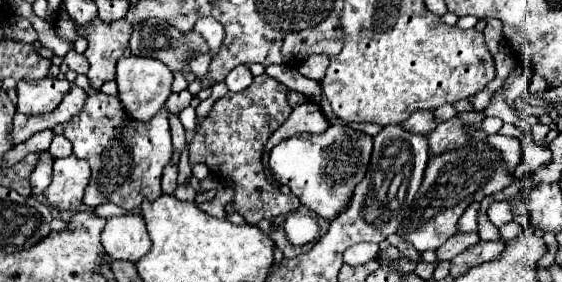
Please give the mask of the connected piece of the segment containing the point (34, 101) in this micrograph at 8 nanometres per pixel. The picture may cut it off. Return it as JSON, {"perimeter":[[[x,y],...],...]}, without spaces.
{"perimeter":[[[43,78],[33,82],[19,82],[17,84],[17,112],[23,114],[45,114],[55,110],[71,84],[65,78]]]}

